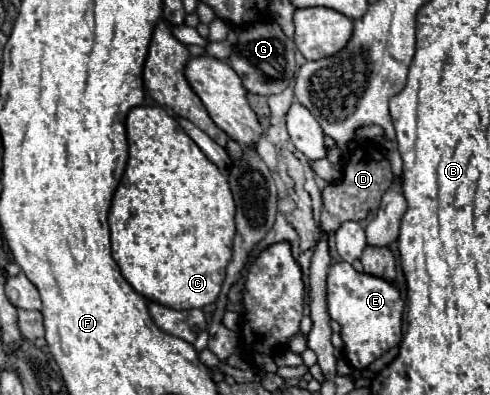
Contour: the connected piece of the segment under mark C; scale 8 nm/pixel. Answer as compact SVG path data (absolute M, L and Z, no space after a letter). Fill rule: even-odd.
M137 106L127 116L129 160L113 194L111 252L123 278L137 294L173 310L191 310L213 304L225 280L235 236L235 202L227 178L185 134L185 130L161 106Z

